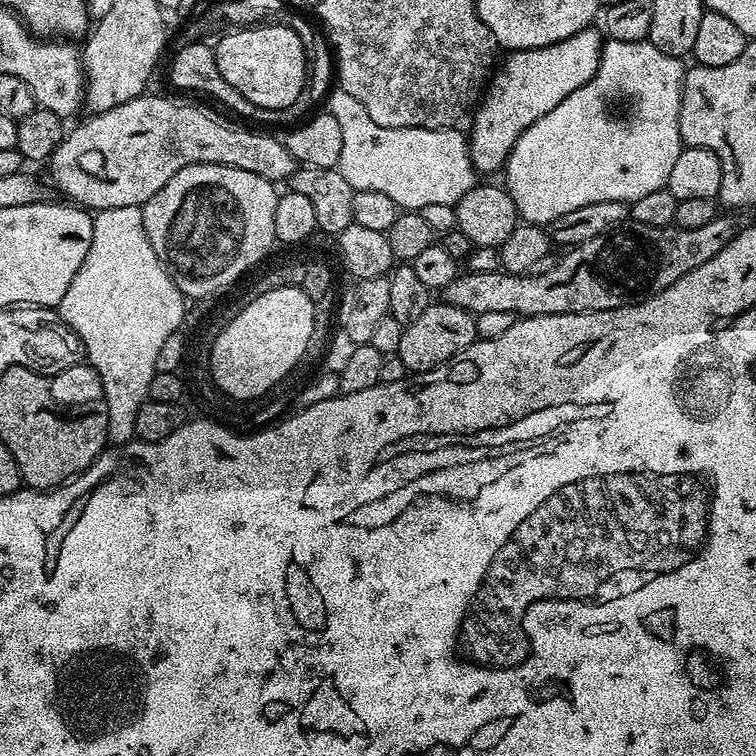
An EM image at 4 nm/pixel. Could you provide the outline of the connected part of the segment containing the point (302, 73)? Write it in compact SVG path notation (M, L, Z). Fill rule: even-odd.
M264 22L255 28L237 28L235 32L225 32L215 41L214 51L216 53L216 61L218 62L218 70L222 70L222 78L226 78L228 85L234 90L238 90L238 94L242 94L242 98L246 98L250 102L254 102L254 106L259 108L285 108L290 106L297 98L298 94L302 94L304 78L307 74L307 58L305 56L303 42L295 30L289 28L287 23L272 24L276 22Z

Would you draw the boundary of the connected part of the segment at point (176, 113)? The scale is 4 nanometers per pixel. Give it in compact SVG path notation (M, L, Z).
M145 94L130 102L122 102L122 106L114 106L114 110L97 112L89 115L76 129L65 135L62 143L56 147L50 161L52 180L73 205L85 210L99 210L114 206L143 206L178 170L191 164L225 164L238 170L250 170L250 174L258 174L273 182L287 181L296 171L296 159L286 150L283 139L267 136L264 132L251 132L248 128L239 128L235 119L229 118L223 111L215 107L207 108L204 104L191 104L191 99L171 100L168 96L151 96Z

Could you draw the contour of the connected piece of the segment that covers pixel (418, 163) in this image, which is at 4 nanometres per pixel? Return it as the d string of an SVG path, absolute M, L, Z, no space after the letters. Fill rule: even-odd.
M339 90L329 91L326 97L326 110L338 118L338 126L342 126L342 158L339 162L340 173L346 182L350 182L353 190L379 190L394 202L401 210L419 210L422 206L430 206L432 200L432 176L424 176L424 128L383 128L366 114L362 102L351 94Z

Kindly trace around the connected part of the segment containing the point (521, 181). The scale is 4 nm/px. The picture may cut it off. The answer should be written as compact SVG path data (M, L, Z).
M608 40L603 50L600 51L600 65L594 78L590 78L590 82L586 82L584 86L574 90L561 104L554 106L554 110L550 110L548 114L542 114L542 118L538 118L514 142L508 154L508 161L504 163L502 169L502 177L504 176L502 184L508 189L510 198L514 202L517 217L524 222L550 222L554 218L562 218L562 214L570 214L570 210L578 210L578 206L590 206L590 202L622 202L631 205L632 201L651 194L654 190L666 188L670 178L670 169L674 166L674 161L678 159L682 147L678 114L680 113L682 86L686 71L684 63L685 61L679 56L662 54L662 50L658 50L658 46L654 46L648 40L638 42Z

